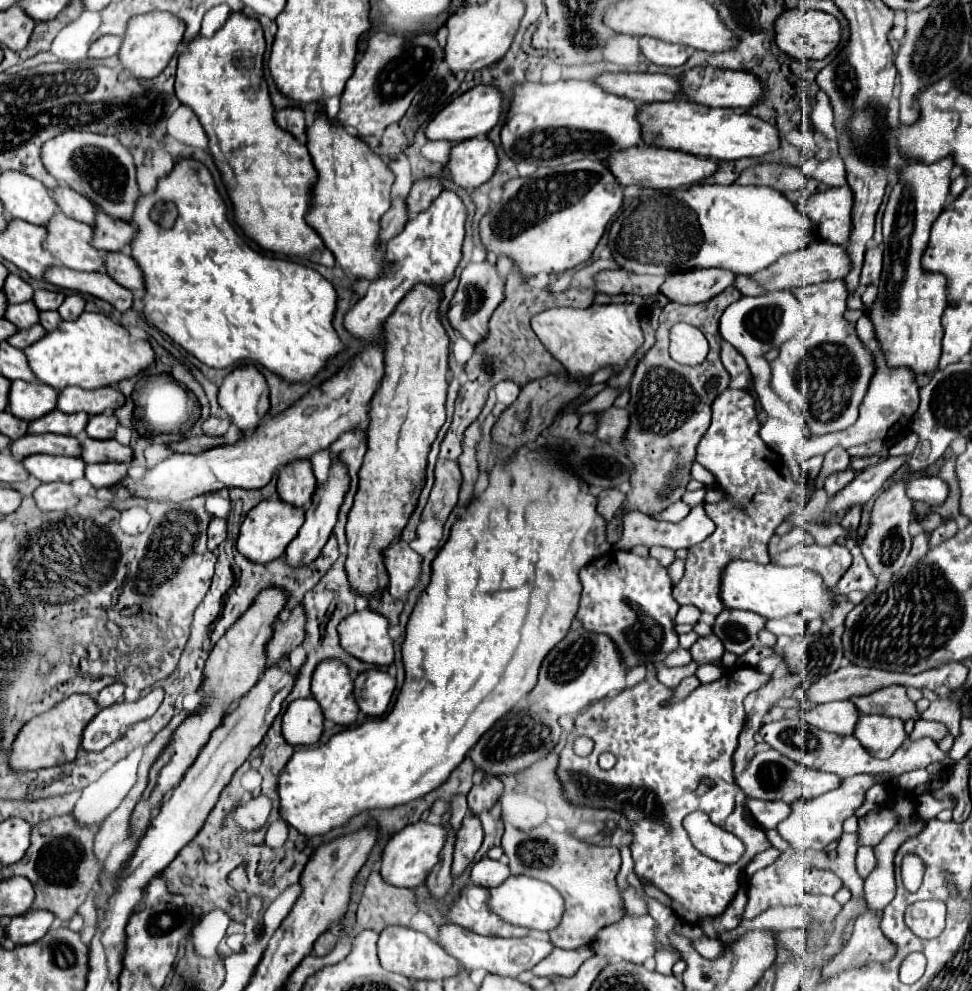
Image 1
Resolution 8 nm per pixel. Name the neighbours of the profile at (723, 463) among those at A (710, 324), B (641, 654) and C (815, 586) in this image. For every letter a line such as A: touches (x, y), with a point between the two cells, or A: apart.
A: touches (709, 423)
B: touches (673, 597)
C: touches (724, 568)

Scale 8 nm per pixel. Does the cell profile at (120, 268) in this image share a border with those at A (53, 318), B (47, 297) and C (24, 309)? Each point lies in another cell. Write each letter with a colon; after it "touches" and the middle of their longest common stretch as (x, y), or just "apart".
A: apart
B: apart
C: apart

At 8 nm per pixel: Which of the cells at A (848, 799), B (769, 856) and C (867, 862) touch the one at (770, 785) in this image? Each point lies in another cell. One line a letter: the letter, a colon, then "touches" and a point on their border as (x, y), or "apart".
A: touches (817, 795)
B: apart
C: apart

